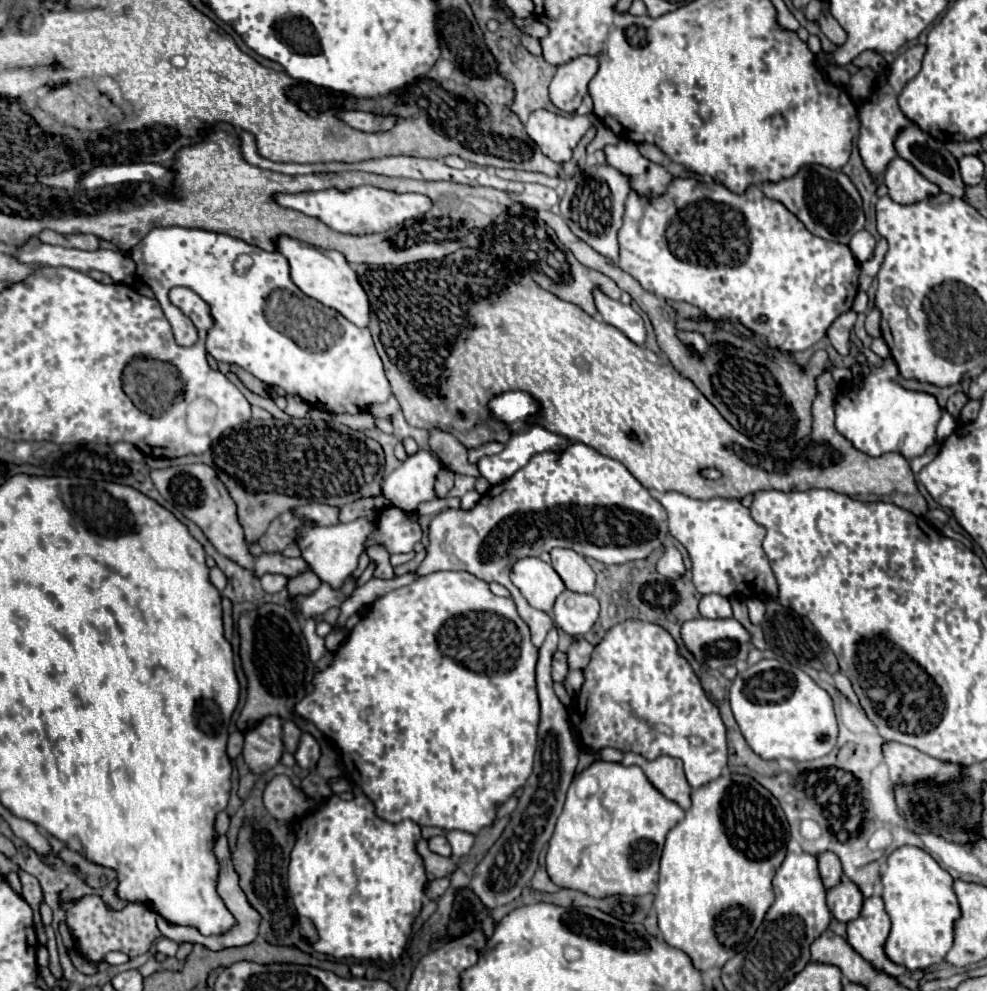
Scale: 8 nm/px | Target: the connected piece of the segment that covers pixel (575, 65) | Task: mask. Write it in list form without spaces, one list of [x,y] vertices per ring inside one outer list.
[[[578,56],[576,60],[558,66],[550,82],[552,104],[566,114],[574,114],[582,98],[588,94],[588,82],[596,70],[598,60],[594,56]]]

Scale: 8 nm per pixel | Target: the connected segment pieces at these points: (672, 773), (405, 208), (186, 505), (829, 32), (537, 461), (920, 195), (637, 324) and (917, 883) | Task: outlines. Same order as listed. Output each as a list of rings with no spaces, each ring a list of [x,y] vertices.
[[[626,752],[624,766],[640,766],[644,770],[644,774],[648,776],[648,780],[672,802],[680,804],[684,810],[690,808],[690,784],[684,776],[684,768],[682,768],[682,760],[672,758],[672,756],[660,756],[656,760],[646,760],[644,756],[636,754],[636,752]]]
[[[356,186],[346,192],[340,192],[336,188],[320,190],[320,192],[298,192],[298,194],[274,194],[272,196],[276,204],[282,208],[296,210],[304,216],[316,218],[328,228],[342,232],[342,234],[352,234],[352,236],[362,236],[362,234],[376,234],[376,232],[386,232],[390,228],[402,226],[406,220],[414,220],[418,216],[424,216],[432,208],[432,200],[424,194],[398,194],[392,190],[376,188],[376,186]]]
[[[186,464],[186,466],[170,466],[164,470],[152,470],[152,482],[156,490],[176,508],[180,510],[188,520],[198,524],[206,538],[212,542],[212,546],[240,564],[242,568],[254,572],[256,578],[262,578],[264,574],[284,574],[286,578],[292,578],[306,570],[306,562],[302,558],[286,558],[280,552],[262,552],[258,558],[250,554],[250,544],[244,538],[244,530],[236,516],[236,504],[230,498],[226,486],[218,480],[214,468],[206,464]]]
[[[822,2],[822,14],[820,14],[820,20],[818,20],[818,26],[820,30],[826,34],[826,38],[830,42],[834,42],[836,46],[842,46],[846,42],[846,32],[842,30],[842,26],[828,14],[828,4]]]
[[[574,442],[568,444],[562,454],[534,454],[530,462],[516,474],[512,474],[504,484],[496,484],[486,494],[482,494],[480,502],[472,510],[466,512],[448,508],[436,514],[428,534],[428,556],[420,564],[418,576],[426,576],[440,570],[464,570],[484,582],[498,582],[506,586],[518,606],[518,614],[530,626],[532,644],[542,646],[546,634],[554,628],[554,620],[546,612],[532,608],[526,598],[518,592],[518,588],[514,588],[514,584],[510,582],[512,564],[518,558],[540,556],[542,552],[548,552],[552,548],[568,548],[604,564],[622,564],[646,558],[650,552],[660,550],[664,544],[666,534],[658,538],[658,514],[664,514],[662,504],[626,470],[624,464],[596,452],[592,446]]]
[[[894,158],[886,172],[884,184],[888,186],[888,194],[898,204],[916,204],[930,196],[938,196],[940,188],[928,182],[924,176],[918,176],[918,170],[912,164],[906,164],[902,158]]]
[[[598,286],[594,288],[594,302],[596,302],[596,308],[602,316],[602,320],[606,324],[612,324],[616,326],[620,332],[624,332],[634,344],[642,346],[644,340],[646,340],[646,328],[644,328],[644,320],[642,316],[632,308],[632,306],[626,306],[622,304],[620,300],[612,300],[608,298]]]
[[[902,846],[894,850],[886,864],[886,872],[882,874],[882,900],[892,920],[890,936],[884,942],[886,956],[910,972],[940,964],[954,944],[954,922],[960,918],[952,876],[940,868],[928,852],[916,846]]]

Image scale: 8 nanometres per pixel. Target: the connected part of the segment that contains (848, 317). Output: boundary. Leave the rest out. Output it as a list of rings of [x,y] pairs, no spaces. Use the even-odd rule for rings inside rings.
[[[848,310],[844,314],[840,314],[828,328],[826,336],[830,340],[830,344],[840,352],[840,354],[848,354],[848,344],[850,344],[850,330],[856,322],[856,312]]]

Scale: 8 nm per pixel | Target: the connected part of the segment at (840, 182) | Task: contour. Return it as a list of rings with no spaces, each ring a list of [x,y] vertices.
[[[818,164],[804,166],[792,178],[780,182],[764,182],[762,192],[772,200],[782,202],[814,236],[824,240],[848,244],[850,238],[864,228],[862,198],[844,172],[836,172]]]

